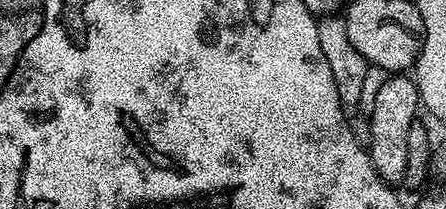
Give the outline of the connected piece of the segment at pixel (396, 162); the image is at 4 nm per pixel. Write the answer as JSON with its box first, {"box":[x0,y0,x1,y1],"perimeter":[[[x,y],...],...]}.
{"box":[368,72,420,184],"perimeter":[[[398,72],[384,81],[380,92],[376,93],[375,103],[368,111],[372,140],[369,144],[370,159],[376,172],[387,184],[402,182],[404,172],[408,168],[408,128],[420,114],[418,83],[413,77]]]}

